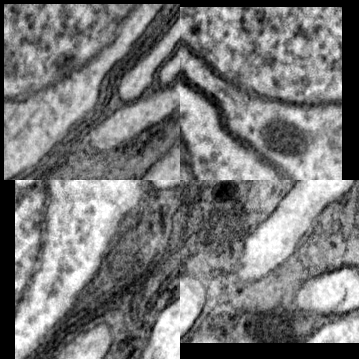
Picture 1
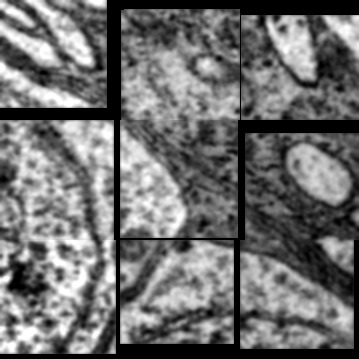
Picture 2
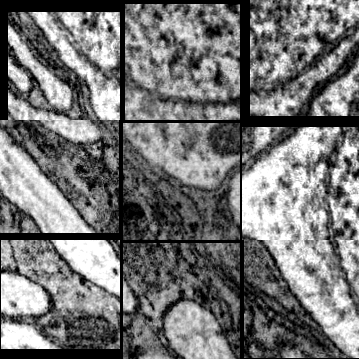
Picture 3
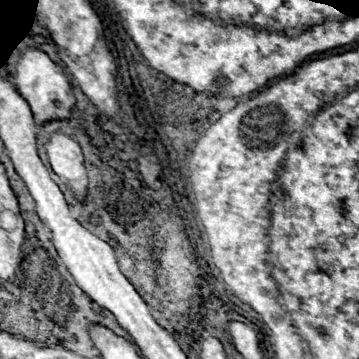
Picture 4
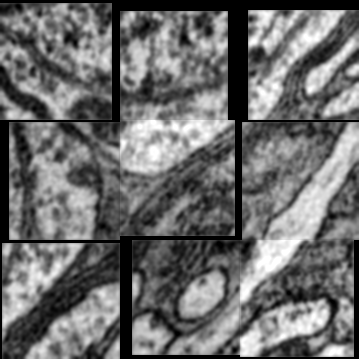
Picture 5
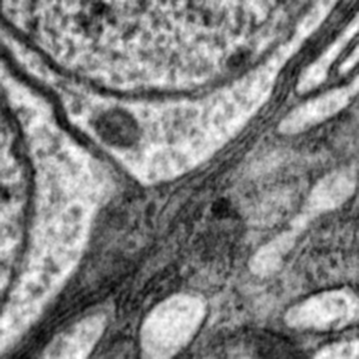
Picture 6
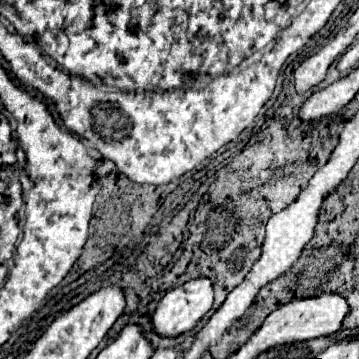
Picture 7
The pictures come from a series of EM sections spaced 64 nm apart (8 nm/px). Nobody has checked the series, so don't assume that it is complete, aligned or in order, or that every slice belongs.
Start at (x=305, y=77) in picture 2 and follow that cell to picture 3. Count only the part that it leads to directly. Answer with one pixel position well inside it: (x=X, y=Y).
(x=11, y=296)

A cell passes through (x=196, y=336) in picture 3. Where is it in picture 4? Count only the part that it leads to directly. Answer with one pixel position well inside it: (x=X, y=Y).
(x=65, y=160)

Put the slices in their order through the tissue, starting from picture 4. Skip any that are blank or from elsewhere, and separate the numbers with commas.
4, 5, 7, 2, 6, 1, 3

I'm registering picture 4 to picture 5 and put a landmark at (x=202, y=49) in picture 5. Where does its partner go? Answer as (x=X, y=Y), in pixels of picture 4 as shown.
(x=302, y=258)

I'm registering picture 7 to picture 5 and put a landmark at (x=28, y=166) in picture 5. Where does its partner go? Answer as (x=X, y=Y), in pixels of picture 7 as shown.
(x=19, y=164)

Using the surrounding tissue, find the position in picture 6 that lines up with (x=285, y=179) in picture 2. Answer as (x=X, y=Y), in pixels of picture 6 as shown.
(x=177, y=281)

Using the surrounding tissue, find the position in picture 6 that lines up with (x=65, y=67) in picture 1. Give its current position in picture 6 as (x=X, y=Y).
(x=241, y=63)

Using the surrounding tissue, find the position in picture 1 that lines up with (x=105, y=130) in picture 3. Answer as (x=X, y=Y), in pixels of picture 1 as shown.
(x=76, y=141)

